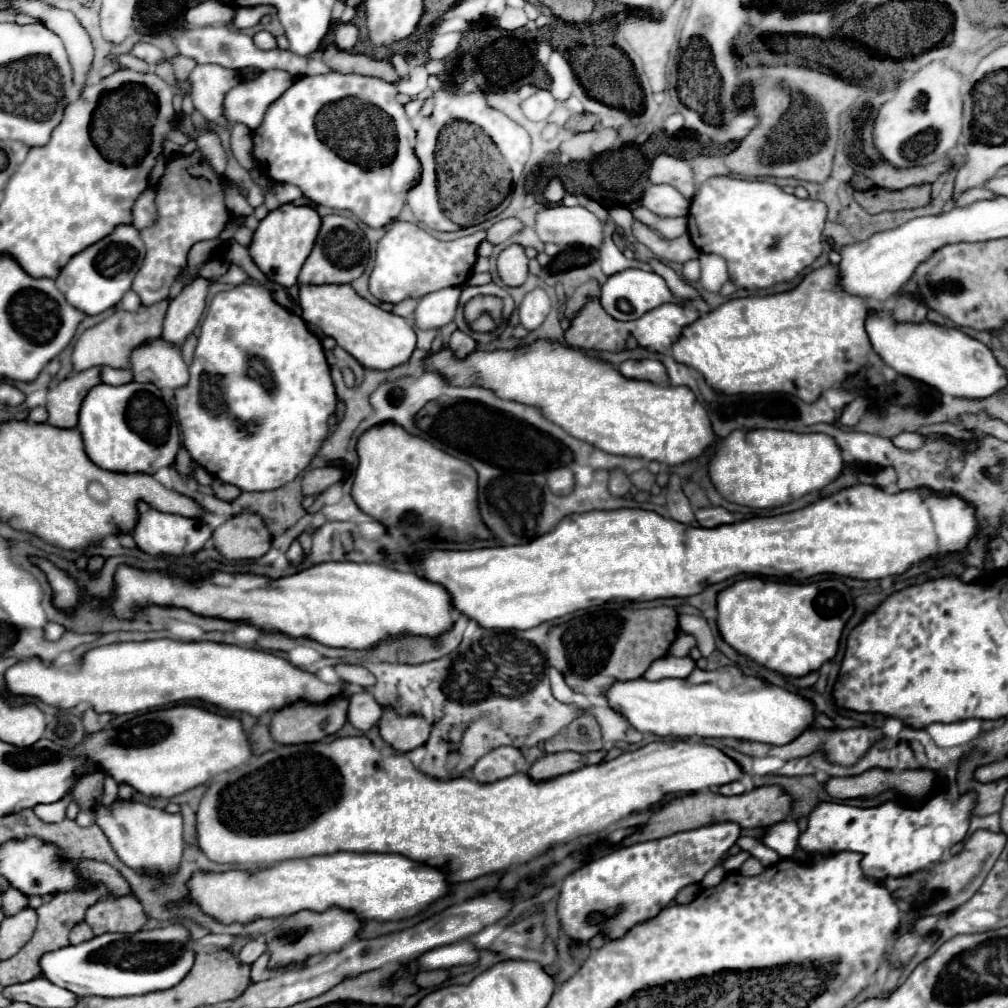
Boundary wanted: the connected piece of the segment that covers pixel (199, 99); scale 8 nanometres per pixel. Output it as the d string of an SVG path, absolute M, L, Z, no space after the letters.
M196 65L188 75L188 83L194 107L208 121L230 127L224 117L224 93L240 83L240 73L220 65Z

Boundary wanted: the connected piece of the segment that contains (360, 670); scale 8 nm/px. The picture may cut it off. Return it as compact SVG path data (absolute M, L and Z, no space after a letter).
M340 663L334 667L338 677L348 683L350 687L356 687L356 689L370 689L374 687L376 683L376 677L362 665L346 665L346 663Z

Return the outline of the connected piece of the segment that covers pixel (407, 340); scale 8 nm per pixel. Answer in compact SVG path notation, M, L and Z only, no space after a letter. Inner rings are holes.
M304 285L300 287L298 303L304 309L304 321L316 325L324 335L330 335L356 357L364 367L376 371L388 371L406 363L416 349L414 327L394 313L386 313L380 307L362 299L350 285Z

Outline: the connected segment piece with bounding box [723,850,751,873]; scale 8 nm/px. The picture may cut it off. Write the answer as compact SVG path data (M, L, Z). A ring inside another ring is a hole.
M741 851L740 853L730 856L723 862L723 867L727 873L738 871L741 865L746 861L751 855L746 851Z

